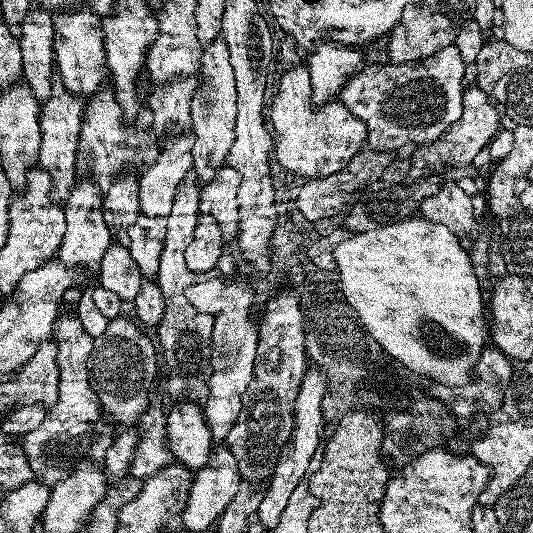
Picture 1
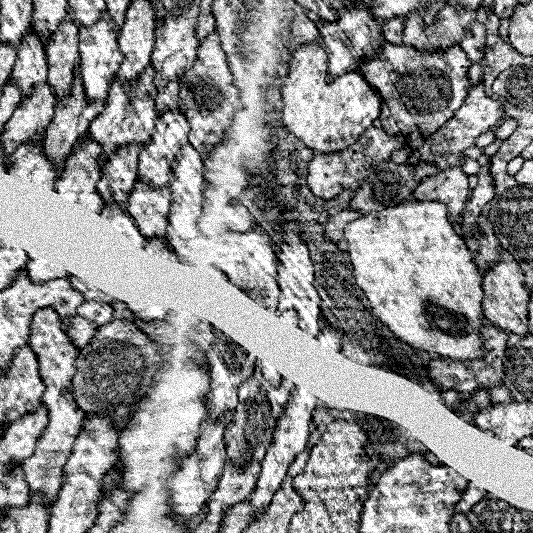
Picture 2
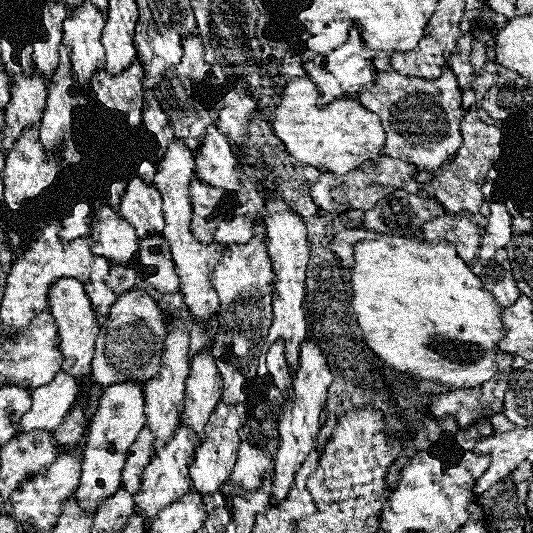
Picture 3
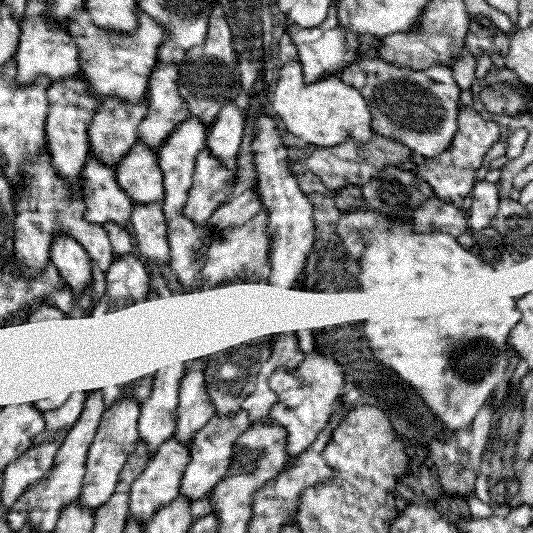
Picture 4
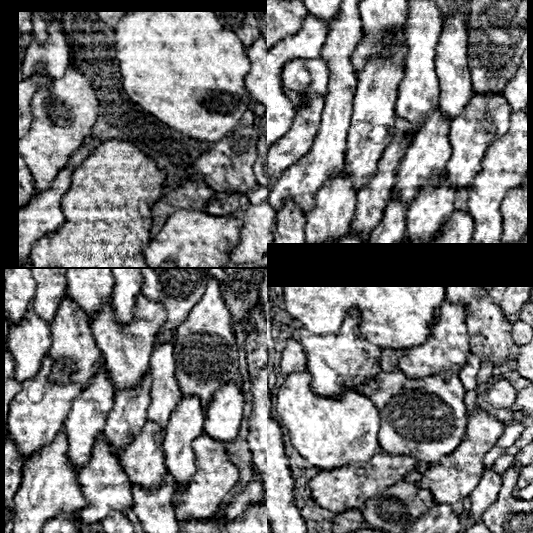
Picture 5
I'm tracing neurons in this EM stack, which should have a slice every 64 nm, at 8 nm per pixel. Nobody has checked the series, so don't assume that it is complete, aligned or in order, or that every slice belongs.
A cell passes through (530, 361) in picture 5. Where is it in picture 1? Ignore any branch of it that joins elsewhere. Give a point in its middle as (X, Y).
(528, 20)

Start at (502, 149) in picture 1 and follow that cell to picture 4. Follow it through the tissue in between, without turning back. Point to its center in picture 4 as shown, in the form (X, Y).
(516, 142)

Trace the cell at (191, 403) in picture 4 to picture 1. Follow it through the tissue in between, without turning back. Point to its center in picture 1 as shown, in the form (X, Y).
(190, 438)

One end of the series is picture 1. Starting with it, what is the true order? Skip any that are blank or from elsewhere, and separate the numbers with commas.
1, 2, 3, 4, 5

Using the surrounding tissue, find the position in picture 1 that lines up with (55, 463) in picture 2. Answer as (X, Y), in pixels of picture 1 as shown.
(64, 436)

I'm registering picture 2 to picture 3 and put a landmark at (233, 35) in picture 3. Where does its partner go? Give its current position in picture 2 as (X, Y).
(253, 22)

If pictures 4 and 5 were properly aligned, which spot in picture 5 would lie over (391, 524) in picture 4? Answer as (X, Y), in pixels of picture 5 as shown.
(142, 248)

